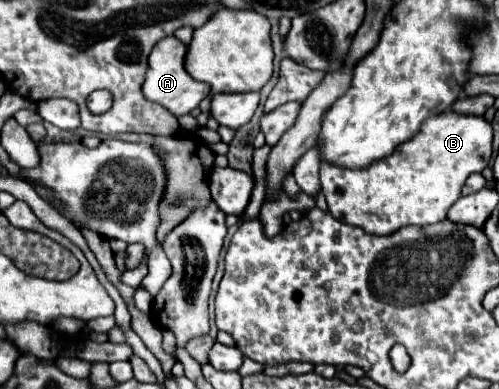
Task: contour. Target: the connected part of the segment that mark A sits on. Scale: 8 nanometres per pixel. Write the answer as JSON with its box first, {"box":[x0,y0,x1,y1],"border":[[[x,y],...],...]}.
{"box":[142,36,210,118],"border":[[[174,36],[162,38],[150,52],[148,72],[146,72],[146,78],[144,78],[144,84],[142,84],[142,92],[144,92],[146,100],[164,106],[176,118],[184,116],[184,114],[190,114],[210,94],[208,84],[190,78],[188,72],[184,70],[184,54],[186,54],[186,46],[178,38],[174,38]]]}

